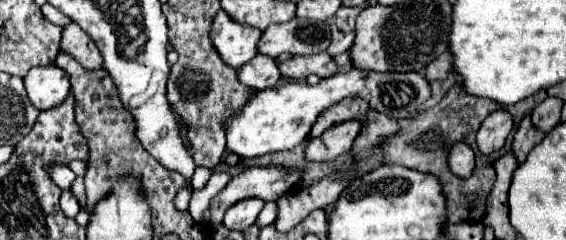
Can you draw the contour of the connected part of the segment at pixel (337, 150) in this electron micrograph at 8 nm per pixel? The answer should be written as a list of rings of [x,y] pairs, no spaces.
[[[346,121],[344,125],[334,125],[332,129],[328,129],[328,133],[324,133],[318,139],[310,139],[310,143],[304,149],[306,163],[314,163],[314,161],[328,163],[350,153],[350,147],[358,137],[358,131],[360,131],[358,121],[350,121],[350,123]]]

